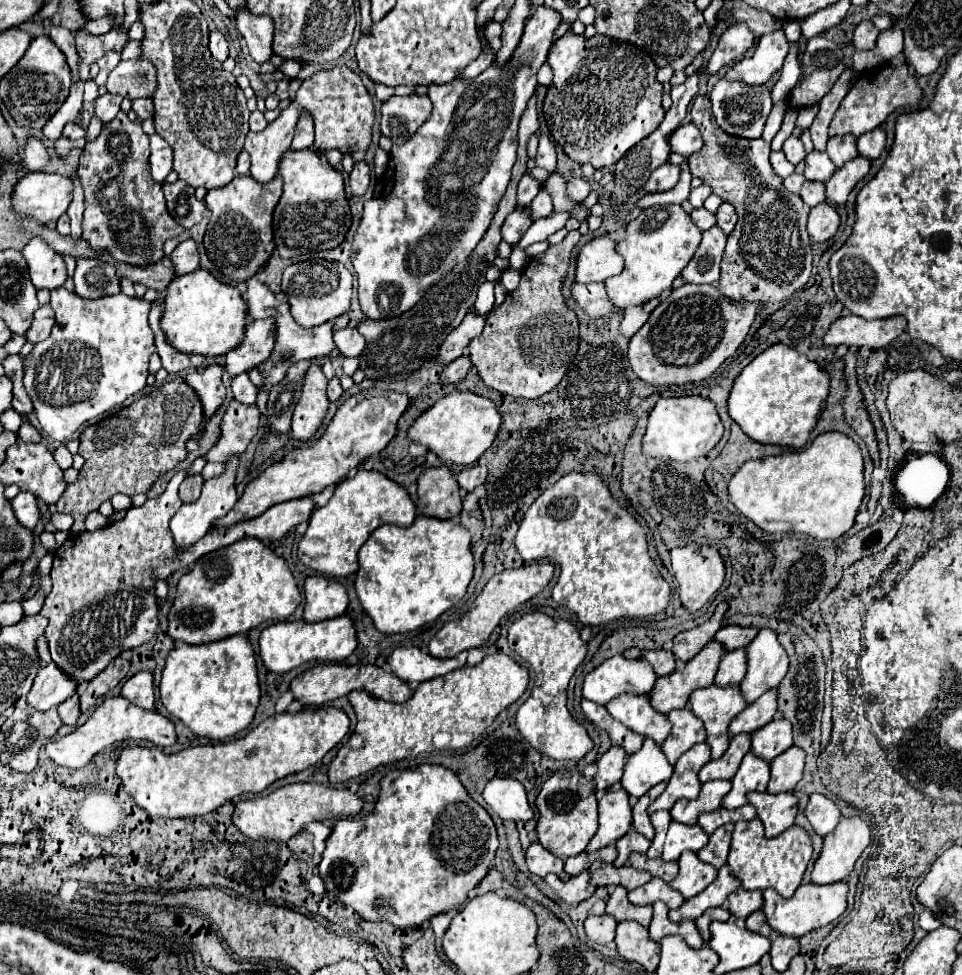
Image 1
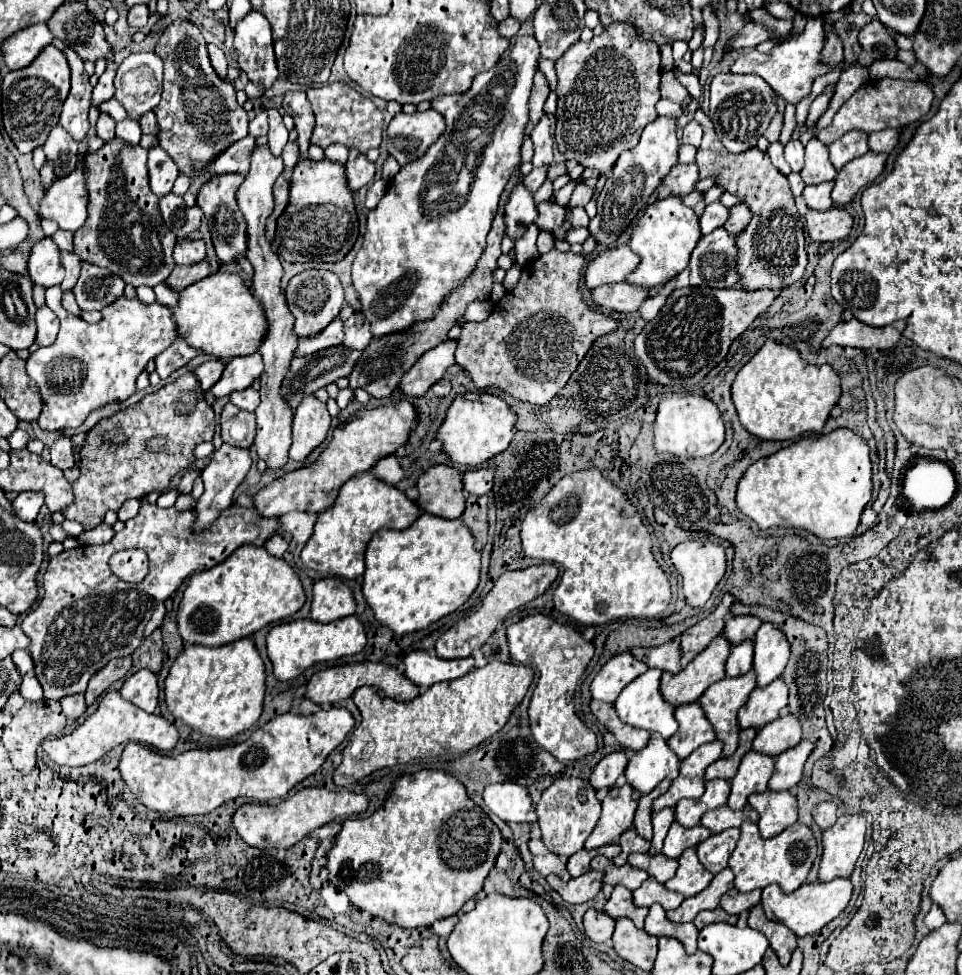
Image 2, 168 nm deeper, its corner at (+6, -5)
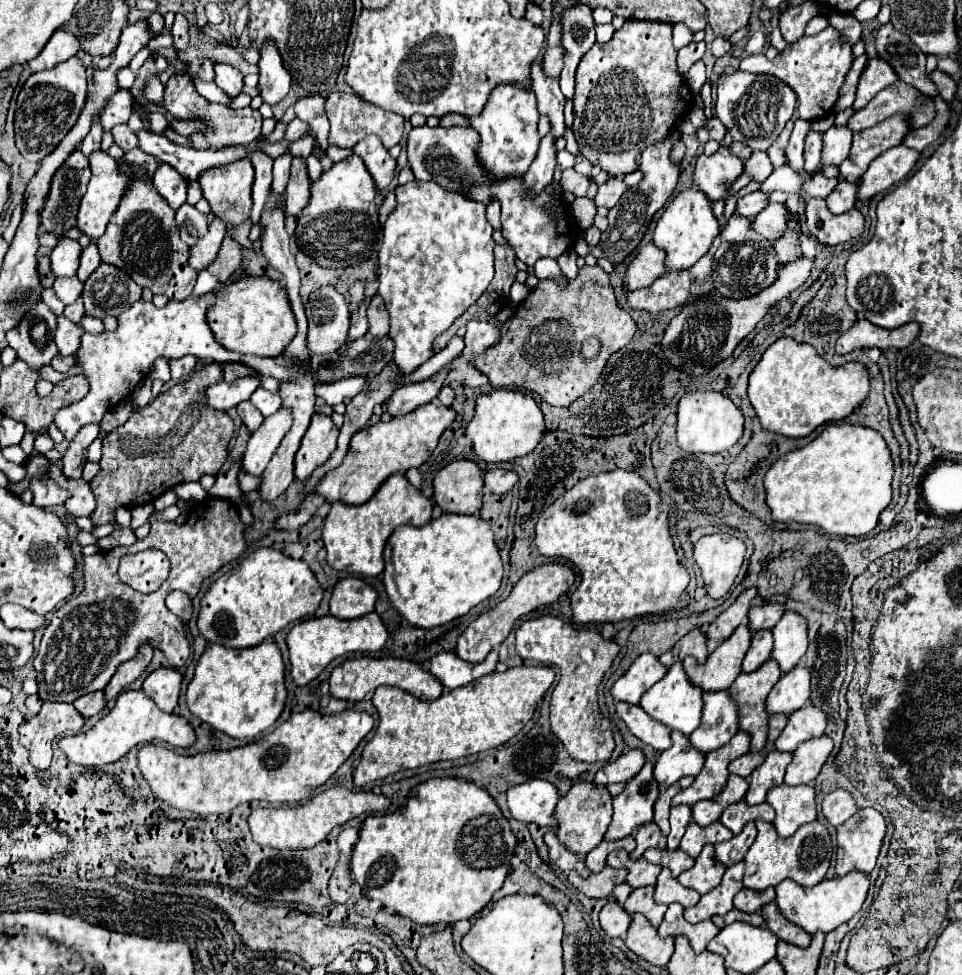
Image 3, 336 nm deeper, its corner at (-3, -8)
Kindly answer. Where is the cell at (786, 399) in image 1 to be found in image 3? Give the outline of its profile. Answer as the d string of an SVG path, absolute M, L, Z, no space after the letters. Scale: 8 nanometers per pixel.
M791 337L777 339L763 353L761 361L749 375L749 387L747 387L749 401L761 421L761 427L771 433L779 433L783 437L807 437L819 425L839 421L851 415L853 409L859 407L861 401L867 397L867 391L869 391L869 373L861 363L845 363L839 367L831 367L815 353L815 349L811 349L811 345L797 343Z

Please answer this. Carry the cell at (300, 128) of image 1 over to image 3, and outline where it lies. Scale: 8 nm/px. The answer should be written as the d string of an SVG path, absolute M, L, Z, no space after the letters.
M307 95L297 99L295 115L311 127L311 133L317 139L317 145L325 151L327 149L327 135L329 135L329 121L323 111L325 99L321 95Z

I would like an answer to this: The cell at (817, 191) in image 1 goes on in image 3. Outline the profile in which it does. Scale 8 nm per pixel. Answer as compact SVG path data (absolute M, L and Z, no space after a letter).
M839 181L837 187L835 187L835 189L827 195L827 199L825 199L829 211L831 211L833 215L841 215L841 213L853 209L853 205L855 205L855 189L857 189L855 183Z

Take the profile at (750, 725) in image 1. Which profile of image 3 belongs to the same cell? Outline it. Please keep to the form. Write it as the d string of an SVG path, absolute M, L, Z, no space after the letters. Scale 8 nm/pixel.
M797 665L791 673L783 675L771 689L765 705L767 715L791 715L801 709L811 693L811 675L803 665Z

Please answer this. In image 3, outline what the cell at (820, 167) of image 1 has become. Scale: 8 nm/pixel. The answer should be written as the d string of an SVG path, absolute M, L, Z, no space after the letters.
M831 127L823 133L823 151L821 151L821 169L827 165L839 167L851 149L853 133L843 127Z

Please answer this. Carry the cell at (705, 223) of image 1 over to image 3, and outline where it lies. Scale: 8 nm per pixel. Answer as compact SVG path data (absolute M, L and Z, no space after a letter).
M747 193L745 197L739 197L737 199L737 205L735 205L735 215L739 217L745 217L745 219L753 219L755 213L759 213L759 209L767 207L767 195L765 193Z

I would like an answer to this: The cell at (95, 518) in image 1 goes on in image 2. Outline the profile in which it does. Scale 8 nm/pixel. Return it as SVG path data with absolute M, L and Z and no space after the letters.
M102 524L102 526L96 526L94 530L82 532L82 534L78 536L78 542L80 542L80 544L86 544L86 546L88 546L88 544L104 544L104 542L108 542L112 536L114 536L112 526Z

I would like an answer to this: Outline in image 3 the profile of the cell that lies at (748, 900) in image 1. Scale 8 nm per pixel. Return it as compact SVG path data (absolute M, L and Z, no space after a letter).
M769 887L765 891L751 891L751 889L741 889L735 899L733 905L735 909L743 911L743 913L759 913L763 905L771 903L775 899L775 891Z

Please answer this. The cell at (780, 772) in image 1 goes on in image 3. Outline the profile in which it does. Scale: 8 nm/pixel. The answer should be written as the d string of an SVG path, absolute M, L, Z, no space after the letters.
M825 735L817 739L809 739L797 747L793 753L793 761L787 767L785 783L787 785L811 785L819 775L825 759L833 751L833 741Z

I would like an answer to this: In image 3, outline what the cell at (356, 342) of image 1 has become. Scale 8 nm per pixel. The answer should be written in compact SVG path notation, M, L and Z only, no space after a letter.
M375 295L367 307L367 319L369 319L369 329L367 337L371 339L381 339L389 333L389 321L387 321L387 311L383 309L383 299Z

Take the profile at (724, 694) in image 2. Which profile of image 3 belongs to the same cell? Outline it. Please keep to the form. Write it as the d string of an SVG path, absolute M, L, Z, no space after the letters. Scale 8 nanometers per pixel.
M773 659L763 663L753 673L741 673L729 687L729 697L739 707L739 731L751 735L751 753L761 751L767 739L767 713L765 697L779 681L779 665Z

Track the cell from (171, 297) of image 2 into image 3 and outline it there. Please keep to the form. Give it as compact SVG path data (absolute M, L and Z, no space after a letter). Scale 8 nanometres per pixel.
M207 270L200 271L198 274L193 289L194 296L202 296L219 286L218 279L214 275L211 275Z

